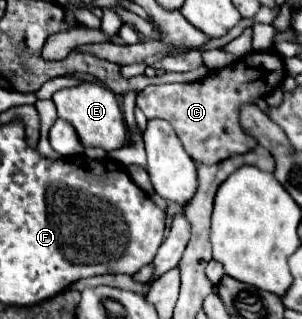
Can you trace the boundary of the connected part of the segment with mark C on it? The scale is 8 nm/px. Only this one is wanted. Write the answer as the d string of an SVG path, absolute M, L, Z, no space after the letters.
M274 51L252 53L236 61L234 65L210 71L204 79L194 83L166 83L148 85L138 93L136 105L146 119L164 119L172 125L186 153L204 165L214 165L232 155L246 153L256 147L256 141L240 129L238 109L244 103L256 103L256 99L268 95L276 85L284 81L284 63Z

